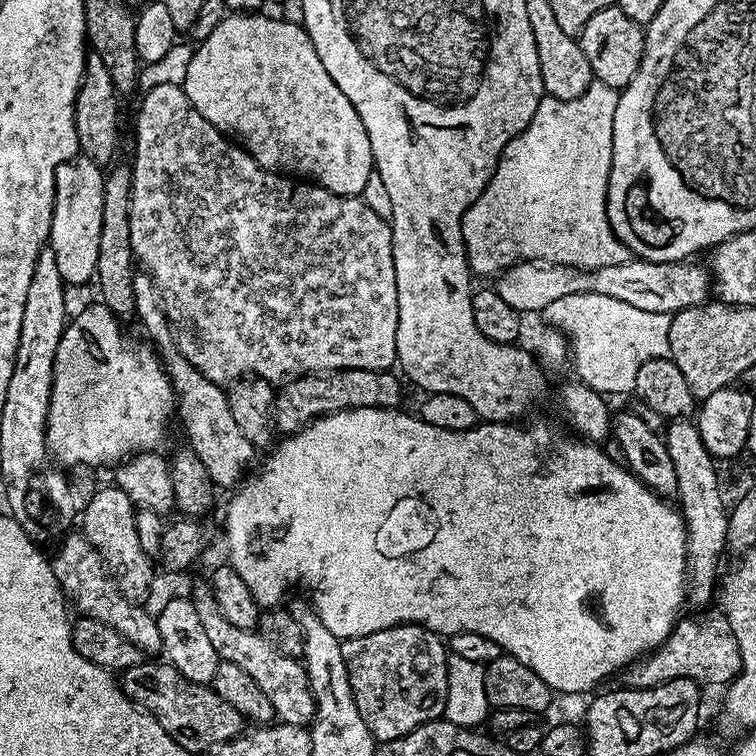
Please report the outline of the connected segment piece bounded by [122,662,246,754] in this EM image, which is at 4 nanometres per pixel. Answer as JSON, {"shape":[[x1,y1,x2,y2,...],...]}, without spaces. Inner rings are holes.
{"shape":[[141,662,133,668,127,668,122,674,124,693,140,708,145,708,153,718,182,746,189,754,196,752,211,753,220,744,240,735,245,731,246,721,230,702,215,692,207,684,190,682,178,670,167,662,147,664]]}

